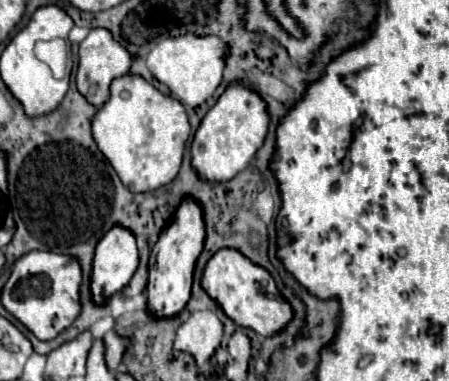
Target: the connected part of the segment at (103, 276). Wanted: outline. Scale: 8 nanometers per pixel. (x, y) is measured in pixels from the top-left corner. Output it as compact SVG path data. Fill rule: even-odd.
M114 226L112 230L104 234L104 238L96 246L96 254L92 262L92 276L90 276L90 290L92 290L94 304L104 306L114 294L122 292L126 284L130 282L132 274L136 272L136 266L138 266L138 250L136 250L134 236L128 230Z

